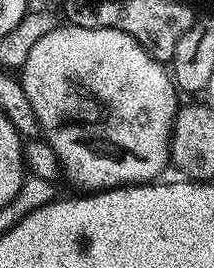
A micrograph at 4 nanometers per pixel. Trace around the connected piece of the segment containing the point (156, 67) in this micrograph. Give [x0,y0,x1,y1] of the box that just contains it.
[19,24,179,192]

